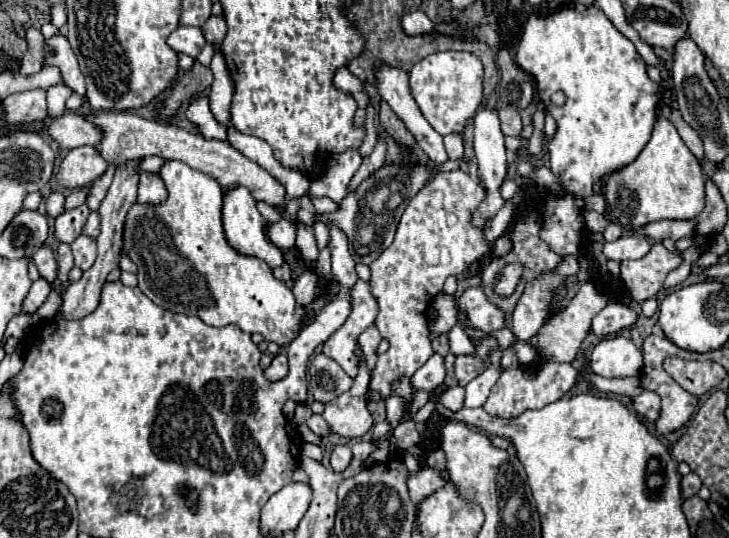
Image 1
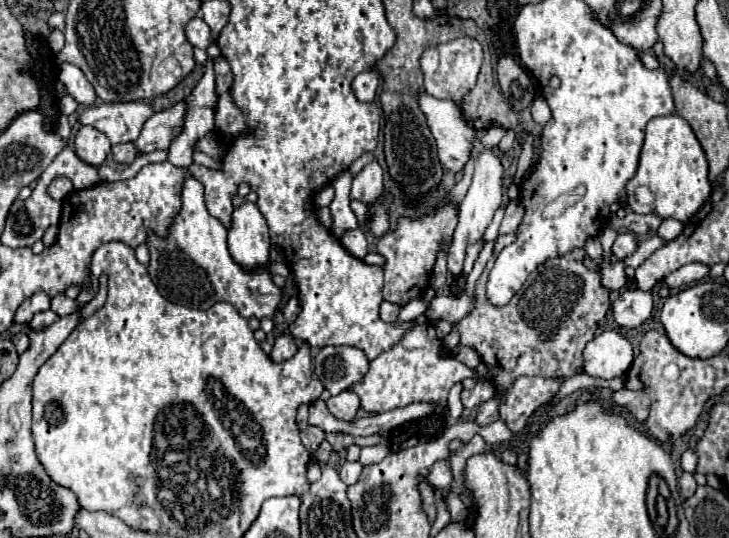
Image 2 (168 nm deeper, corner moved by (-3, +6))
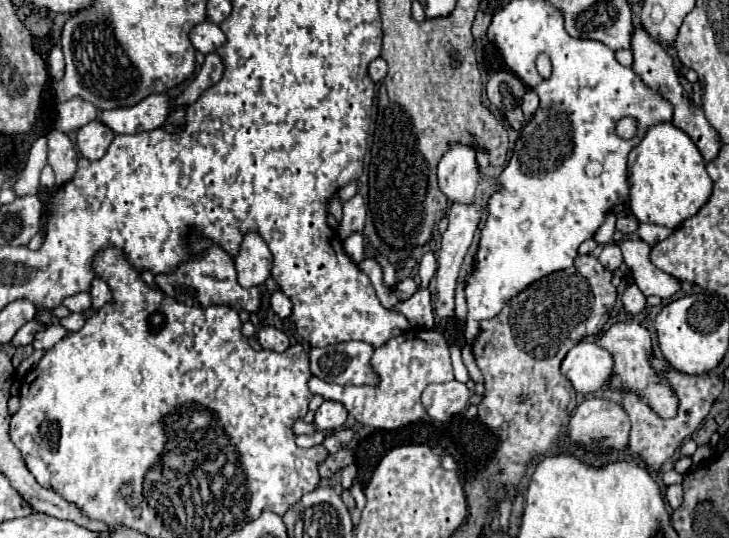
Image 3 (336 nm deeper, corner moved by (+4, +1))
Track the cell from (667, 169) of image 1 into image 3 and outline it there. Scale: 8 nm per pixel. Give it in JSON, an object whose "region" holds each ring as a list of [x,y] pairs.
{"region":[[[660,123],[648,129],[646,137],[628,155],[628,181],[630,181],[630,209],[640,223],[658,223],[668,229],[678,229],[688,217],[694,217],[712,195],[712,179],[706,173],[706,163],[692,143],[692,139],[682,133],[672,123]]]}

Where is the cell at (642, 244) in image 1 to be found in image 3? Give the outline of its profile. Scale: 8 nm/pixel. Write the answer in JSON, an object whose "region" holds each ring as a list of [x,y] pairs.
{"region":[[[610,243],[610,245],[604,245],[602,253],[600,253],[600,263],[604,265],[604,269],[608,271],[614,271],[622,265],[622,251],[616,243]]]}

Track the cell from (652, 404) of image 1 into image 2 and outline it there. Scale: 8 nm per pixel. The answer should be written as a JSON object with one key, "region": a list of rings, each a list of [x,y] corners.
{"region":[[[619,390],[613,394],[613,402],[631,412],[639,422],[645,422],[649,416],[649,408],[651,408],[651,396],[645,390]]]}

